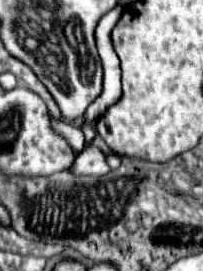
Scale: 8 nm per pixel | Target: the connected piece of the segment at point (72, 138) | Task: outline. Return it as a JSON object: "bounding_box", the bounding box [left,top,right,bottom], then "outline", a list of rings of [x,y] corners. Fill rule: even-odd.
{"bounding_box":[51,116,85,148],"outline":[[[51,116],[51,126],[55,132],[63,134],[63,138],[67,140],[67,144],[71,144],[71,148],[83,148],[85,140],[83,140],[83,132],[79,128],[73,128],[71,124],[65,124],[63,120],[57,120]]]}

